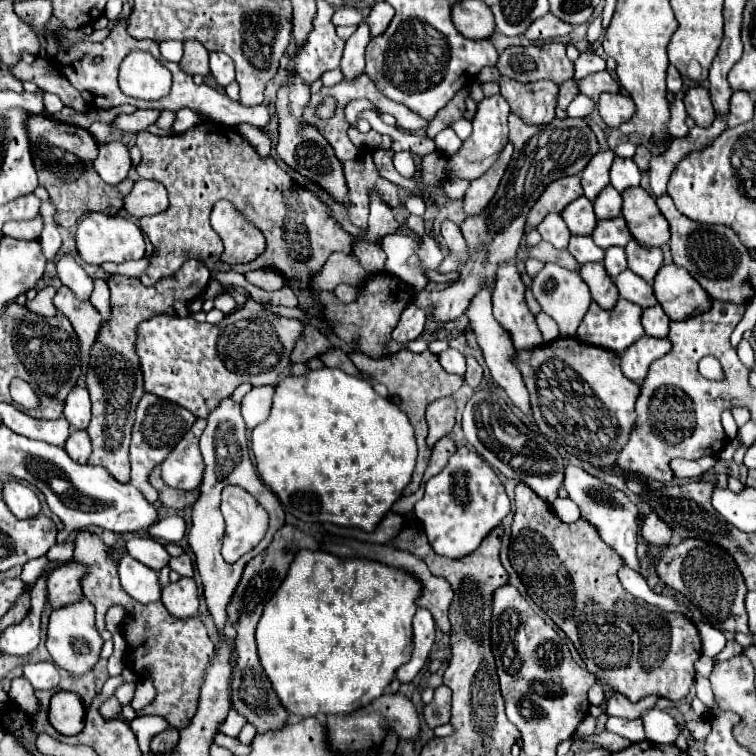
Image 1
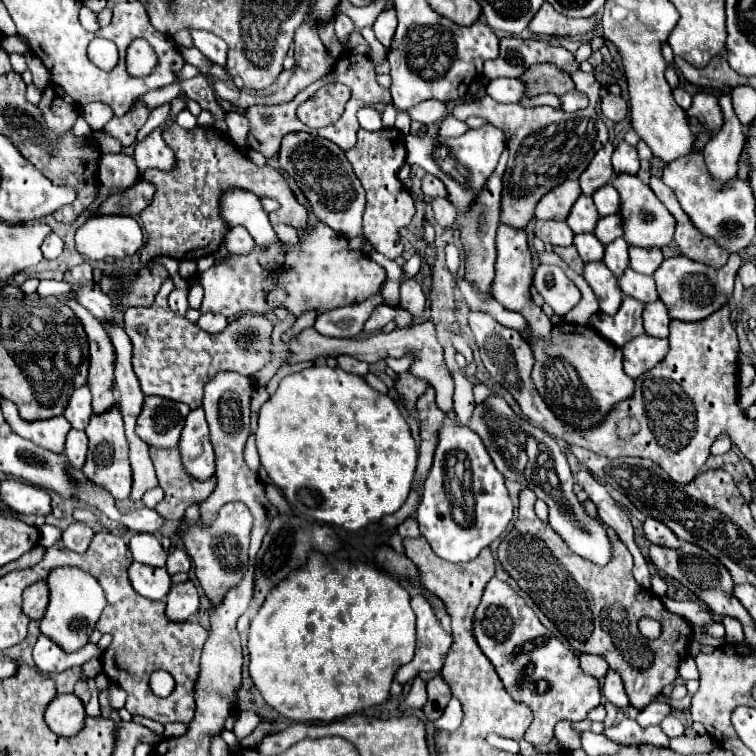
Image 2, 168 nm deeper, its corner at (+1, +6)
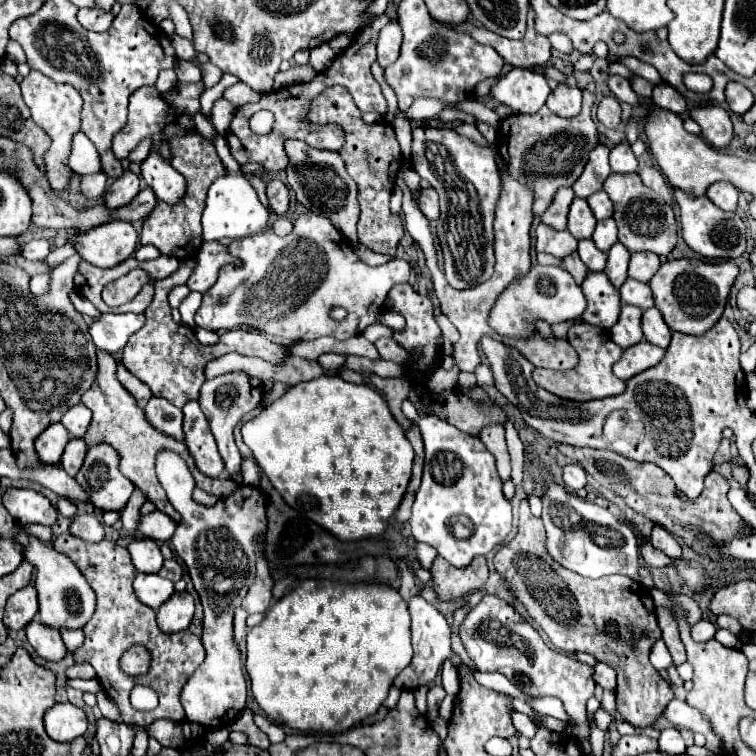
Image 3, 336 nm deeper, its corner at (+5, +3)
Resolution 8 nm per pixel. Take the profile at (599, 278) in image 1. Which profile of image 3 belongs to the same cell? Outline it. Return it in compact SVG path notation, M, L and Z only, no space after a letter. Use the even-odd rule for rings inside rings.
M589 273L581 285L587 299L583 321L601 329L613 327L621 313L619 291L609 283L605 273Z

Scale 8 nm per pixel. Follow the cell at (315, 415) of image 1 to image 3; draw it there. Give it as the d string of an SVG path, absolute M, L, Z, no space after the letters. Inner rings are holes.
M321 375L297 383L255 419L247 421L241 427L241 433L243 441L253 451L255 461L285 503L341 541L361 541L383 535L387 521L397 511L411 479L413 447L401 425L389 413L385 399L369 385L347 383L337 375Z

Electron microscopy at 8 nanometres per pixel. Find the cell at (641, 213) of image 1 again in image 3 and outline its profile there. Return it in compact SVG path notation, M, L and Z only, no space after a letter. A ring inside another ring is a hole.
M611 173L605 179L603 189L609 193L609 197L615 205L613 219L617 221L617 227L619 227L619 241L631 253L651 251L657 255L669 255L673 251L673 247L677 243L675 213L673 213L671 205L667 205L653 189L649 189L641 183L637 173L629 173L629 175Z

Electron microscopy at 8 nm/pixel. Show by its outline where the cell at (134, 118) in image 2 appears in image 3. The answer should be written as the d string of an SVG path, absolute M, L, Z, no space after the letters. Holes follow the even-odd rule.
M177 83L173 89L169 89L167 93L157 91L155 87L141 87L137 89L131 99L129 99L129 123L125 125L123 131L119 131L113 139L113 151L117 155L119 161L127 159L129 153L133 149L139 147L139 143L149 137L151 139L151 151L159 153L163 159L171 161L171 137L175 137L175 133L171 131L171 125L175 125L175 121L181 121L181 135L195 131L195 123L193 123L193 115L197 115L201 111L199 107L199 95L203 93L203 83ZM195 87L195 89L193 89ZM185 109L191 109L193 115L187 115ZM167 149L169 153L167 153Z

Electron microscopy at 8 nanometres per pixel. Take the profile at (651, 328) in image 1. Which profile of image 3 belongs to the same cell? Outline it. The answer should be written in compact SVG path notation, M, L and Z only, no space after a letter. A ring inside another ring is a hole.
M651 307L647 311L643 311L643 335L645 335L645 341L657 345L657 347L663 347L667 349L669 343L671 343L671 329L665 325L661 313Z

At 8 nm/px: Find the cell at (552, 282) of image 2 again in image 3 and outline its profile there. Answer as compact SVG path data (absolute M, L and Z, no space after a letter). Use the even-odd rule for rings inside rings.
M533 265L529 273L515 279L505 291L503 291L503 311L509 321L501 321L501 295L495 301L495 307L491 307L487 323L493 327L495 333L503 337L515 337L515 339L531 339L531 325L537 321L545 321L549 325L563 323L563 321L575 321L581 319L583 311L587 307L587 301L583 297L581 287L575 283L575 279L565 271L563 267L555 265Z

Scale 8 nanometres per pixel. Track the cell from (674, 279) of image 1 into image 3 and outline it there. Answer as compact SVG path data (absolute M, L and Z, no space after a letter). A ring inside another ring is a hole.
M673 259L659 267L649 285L653 289L655 307L673 331L701 335L723 315L723 307L737 273L737 265L731 261L705 263L701 259Z

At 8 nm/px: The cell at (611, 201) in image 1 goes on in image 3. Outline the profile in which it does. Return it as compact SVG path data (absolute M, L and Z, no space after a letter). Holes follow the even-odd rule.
M597 191L597 193L589 195L587 203L589 203L589 207L591 207L597 221L609 219L613 215L613 203L611 203L611 199L609 199L609 195L605 191Z

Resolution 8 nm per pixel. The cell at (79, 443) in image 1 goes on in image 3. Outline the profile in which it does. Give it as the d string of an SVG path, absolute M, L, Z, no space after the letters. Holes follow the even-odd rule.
M71 439L65 447L65 453L61 457L61 465L63 469L67 471L67 475L75 477L77 471L81 469L83 465L83 459L85 459L85 453L87 453L87 445L83 439Z

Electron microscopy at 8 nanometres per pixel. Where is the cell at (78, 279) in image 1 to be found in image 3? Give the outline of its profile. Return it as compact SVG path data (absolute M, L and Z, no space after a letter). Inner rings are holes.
M123 313L123 315L101 315L99 319L95 319L95 323L89 327L91 337L97 345L97 349L103 349L105 353L119 353L127 339L141 329L141 325L145 325L145 315L139 313Z

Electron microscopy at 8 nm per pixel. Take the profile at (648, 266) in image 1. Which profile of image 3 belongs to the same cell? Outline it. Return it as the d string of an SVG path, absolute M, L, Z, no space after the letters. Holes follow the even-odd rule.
M633 253L629 263L629 277L649 283L649 279L657 273L661 261L655 253Z

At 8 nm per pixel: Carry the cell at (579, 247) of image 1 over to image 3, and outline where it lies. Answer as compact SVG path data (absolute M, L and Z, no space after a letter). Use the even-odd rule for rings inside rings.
M581 239L577 253L581 261L589 267L589 271L603 271L607 265L607 255L599 251L591 239Z

